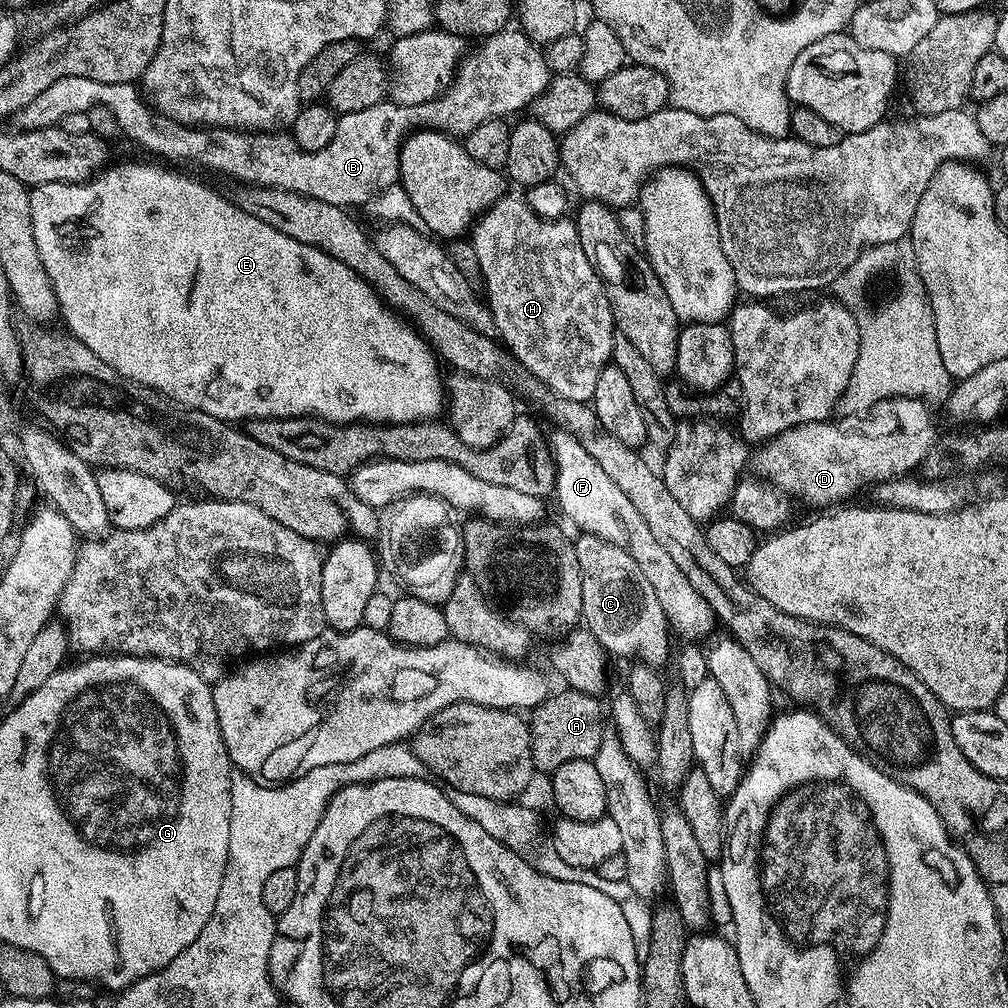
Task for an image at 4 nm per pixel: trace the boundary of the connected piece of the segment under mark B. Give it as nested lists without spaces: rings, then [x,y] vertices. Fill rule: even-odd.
[[[505,30],[495,32],[483,41],[484,44],[477,50],[476,56],[469,55],[459,65],[458,71],[446,91],[430,102],[422,102],[418,106],[402,106],[385,102],[375,104],[366,110],[343,113],[336,121],[336,137],[317,152],[307,152],[294,142],[294,138],[287,131],[253,132],[239,128],[214,128],[211,126],[193,126],[180,124],[170,119],[163,112],[157,110],[142,95],[136,84],[103,84],[94,82],[94,78],[58,78],[30,102],[20,112],[16,113],[15,123],[21,129],[26,128],[54,128],[59,125],[66,114],[88,113],[92,108],[102,106],[110,110],[117,119],[118,126],[124,136],[128,135],[136,144],[141,144],[148,152],[164,162],[177,160],[180,164],[197,164],[208,172],[217,172],[220,176],[229,176],[237,180],[240,186],[255,186],[258,188],[281,188],[309,196],[311,200],[328,202],[339,208],[348,208],[352,204],[367,205],[382,190],[393,187],[400,179],[400,148],[404,145],[405,136],[412,135],[417,130],[431,130],[443,132],[453,138],[463,138],[474,130],[474,126],[482,126],[487,120],[499,120],[511,117],[511,112],[519,108],[527,109],[536,97],[541,96],[548,89],[550,69],[545,53],[522,30]]]

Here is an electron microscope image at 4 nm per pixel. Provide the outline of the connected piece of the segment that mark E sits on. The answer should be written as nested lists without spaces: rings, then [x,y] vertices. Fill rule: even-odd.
[[[159,163],[114,164],[78,184],[50,182],[35,185],[31,189],[30,198],[34,242],[60,307],[59,319],[64,319],[63,327],[90,350],[94,350],[94,354],[98,354],[106,366],[114,366],[114,370],[118,370],[118,374],[127,380],[143,384],[177,405],[195,408],[197,412],[205,412],[218,420],[229,422],[240,422],[236,420],[243,421],[245,418],[310,416],[328,420],[332,424],[408,423],[414,420],[434,420],[445,411],[446,384],[442,376],[440,380],[441,365],[431,344],[407,320],[393,312],[376,295],[372,285],[350,270],[350,266],[338,262],[338,258],[314,246],[290,238],[290,234],[282,234],[282,230],[262,222],[262,218],[254,218],[254,214],[242,210],[229,197],[228,201],[226,197],[219,196],[200,180],[191,180],[180,172],[171,172],[168,169],[171,167]],[[183,208],[188,208],[188,240],[184,236],[176,236],[180,228],[172,224],[172,220],[183,218]],[[124,232],[132,236],[132,240],[124,240]]]

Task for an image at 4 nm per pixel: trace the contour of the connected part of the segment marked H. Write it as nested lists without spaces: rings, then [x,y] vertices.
[[[505,194],[500,197],[498,202],[492,204],[491,207],[485,209],[484,212],[481,213],[481,216],[475,221],[475,224],[473,225],[473,228],[471,229],[471,232],[470,232],[470,241],[478,257],[478,264],[481,270],[482,288],[485,288],[486,290],[486,294],[484,293],[484,296],[485,296],[486,303],[489,308],[489,312],[492,315],[493,327],[495,328],[495,331],[498,330],[501,336],[501,337],[499,336],[499,339],[503,342],[506,349],[511,353],[511,355],[513,356],[513,359],[516,360],[516,362],[521,367],[530,370],[530,372],[534,374],[534,376],[538,378],[539,381],[542,381],[543,384],[548,389],[558,394],[560,397],[567,398],[571,401],[582,401],[584,403],[589,403],[594,394],[595,383],[598,382],[598,376],[601,374],[605,366],[611,363],[611,356],[613,352],[613,342],[616,337],[616,331],[615,331],[615,324],[613,322],[613,311],[610,310],[610,302],[609,302],[609,298],[607,298],[606,296],[605,286],[601,282],[600,275],[598,275],[596,268],[589,261],[589,259],[586,256],[586,252],[582,248],[582,242],[581,242],[580,237],[578,236],[575,221],[572,221],[571,219],[568,219],[568,218],[561,218],[561,219],[554,219],[554,220],[547,220],[545,218],[541,218],[530,209],[530,207],[525,202],[525,199],[522,199],[521,197],[516,198],[514,196],[511,196],[511,194]]]

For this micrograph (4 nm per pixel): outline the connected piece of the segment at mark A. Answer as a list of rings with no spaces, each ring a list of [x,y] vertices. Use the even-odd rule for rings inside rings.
[[[569,688],[549,695],[547,700],[531,711],[529,728],[531,730],[531,758],[537,773],[550,774],[564,762],[572,760],[593,759],[601,747],[606,733],[604,722],[604,708],[601,701],[582,691]]]

